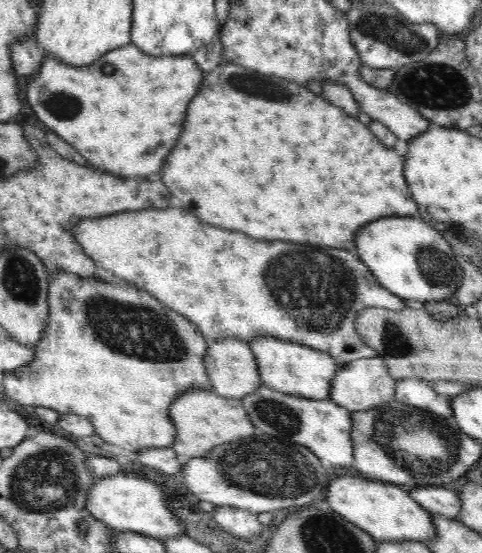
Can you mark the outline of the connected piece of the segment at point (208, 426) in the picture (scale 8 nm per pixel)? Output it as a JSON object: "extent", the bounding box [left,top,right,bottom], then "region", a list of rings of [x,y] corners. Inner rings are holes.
{"extent":[169,389,257,457],"region":[[[189,389],[183,391],[171,405],[169,416],[177,428],[177,437],[171,447],[181,456],[205,457],[217,445],[237,441],[241,437],[255,435],[257,429],[251,424],[247,410],[239,398],[223,397],[213,389]]]}

